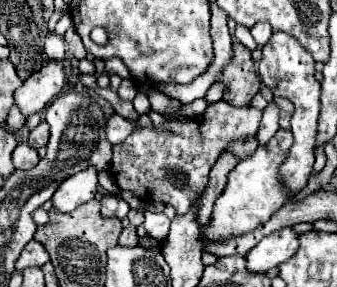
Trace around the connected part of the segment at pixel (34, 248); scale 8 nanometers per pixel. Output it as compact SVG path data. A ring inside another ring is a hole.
M32 240L32 242L28 242L26 248L22 250L22 254L20 254L18 262L16 262L16 270L24 270L24 268L30 268L30 266L42 266L42 264L46 264L46 262L48 262L48 252L46 252L46 248L44 248L40 242Z

